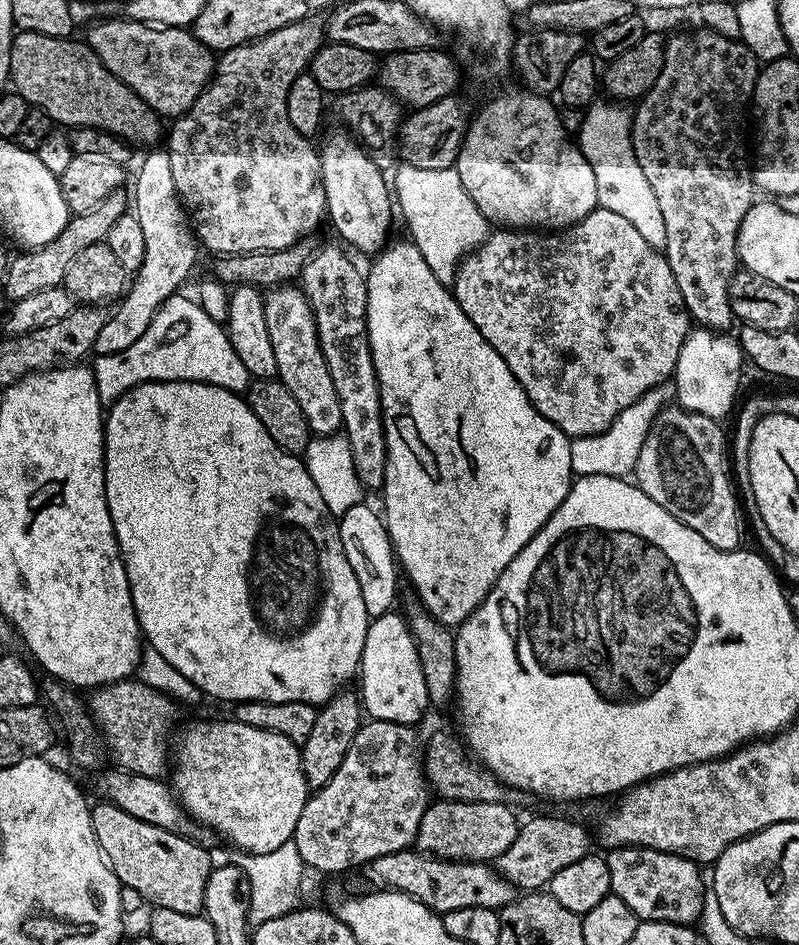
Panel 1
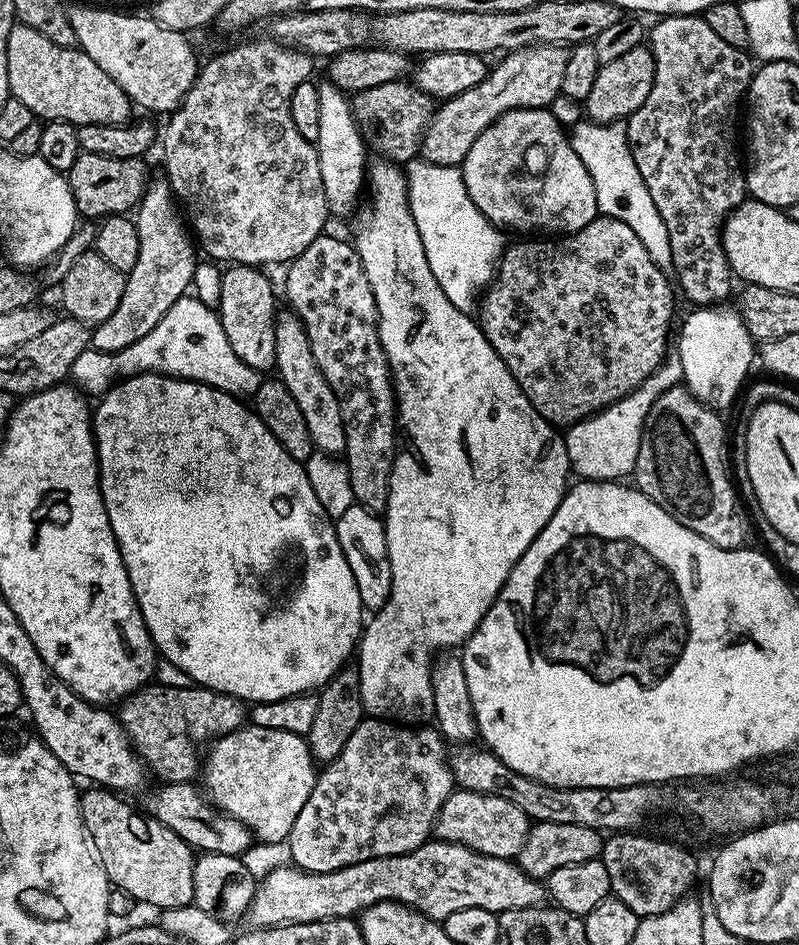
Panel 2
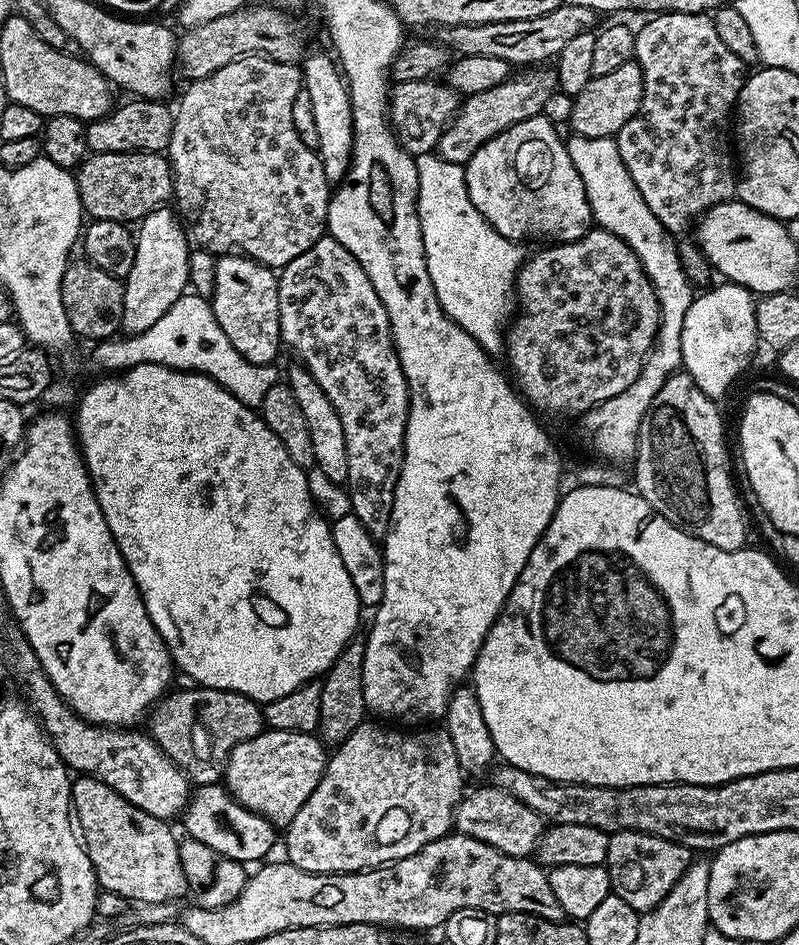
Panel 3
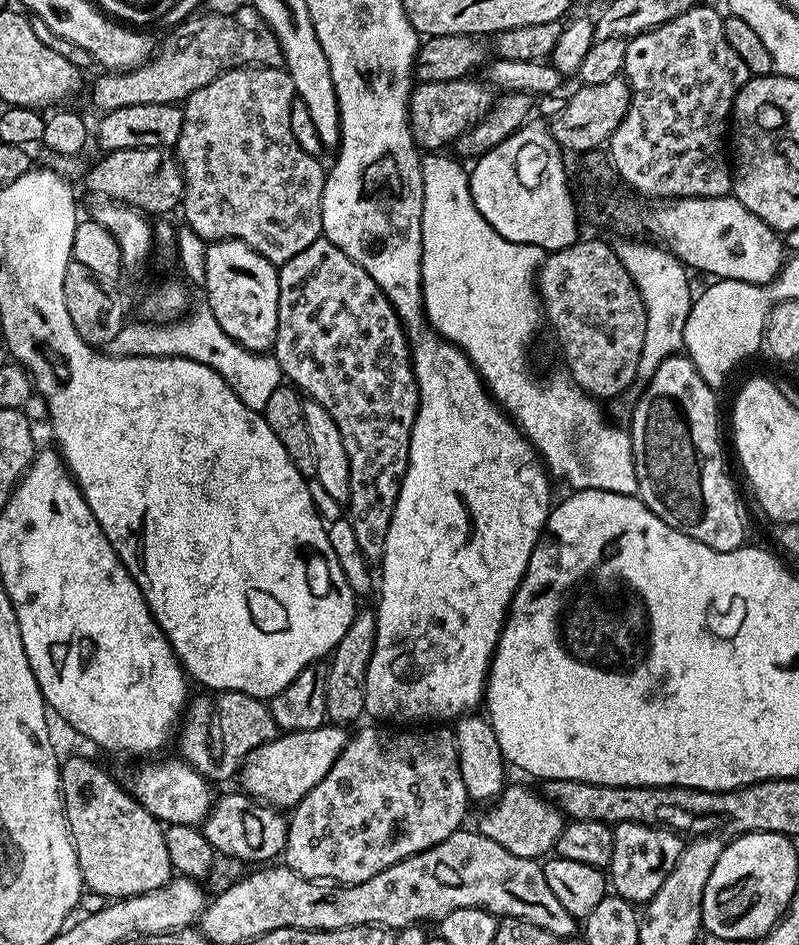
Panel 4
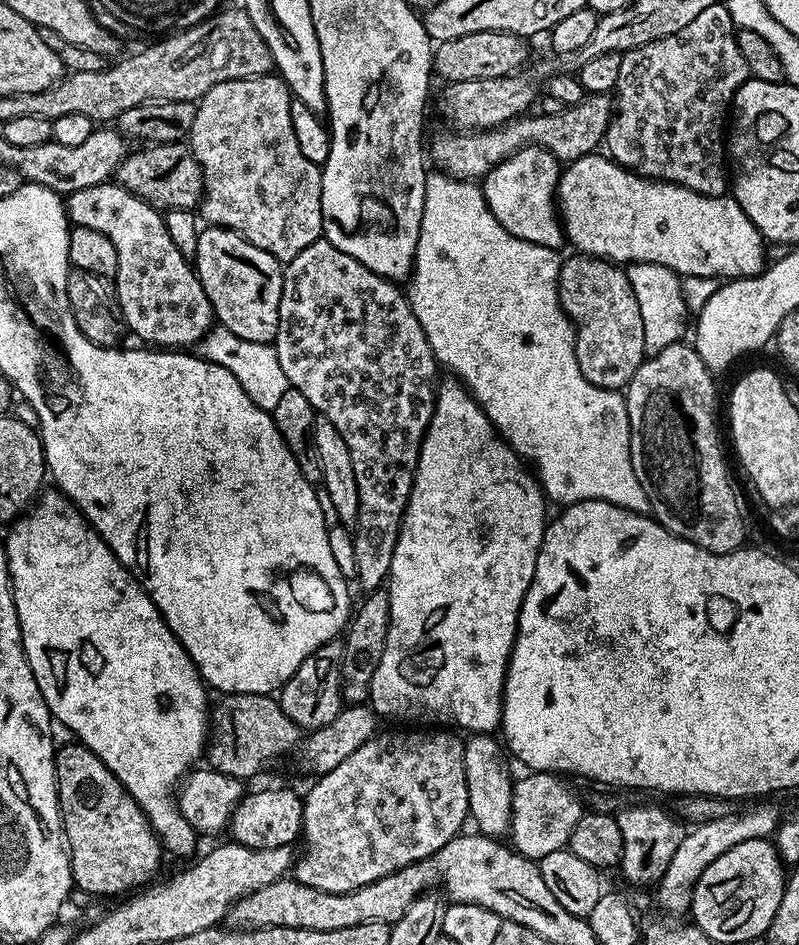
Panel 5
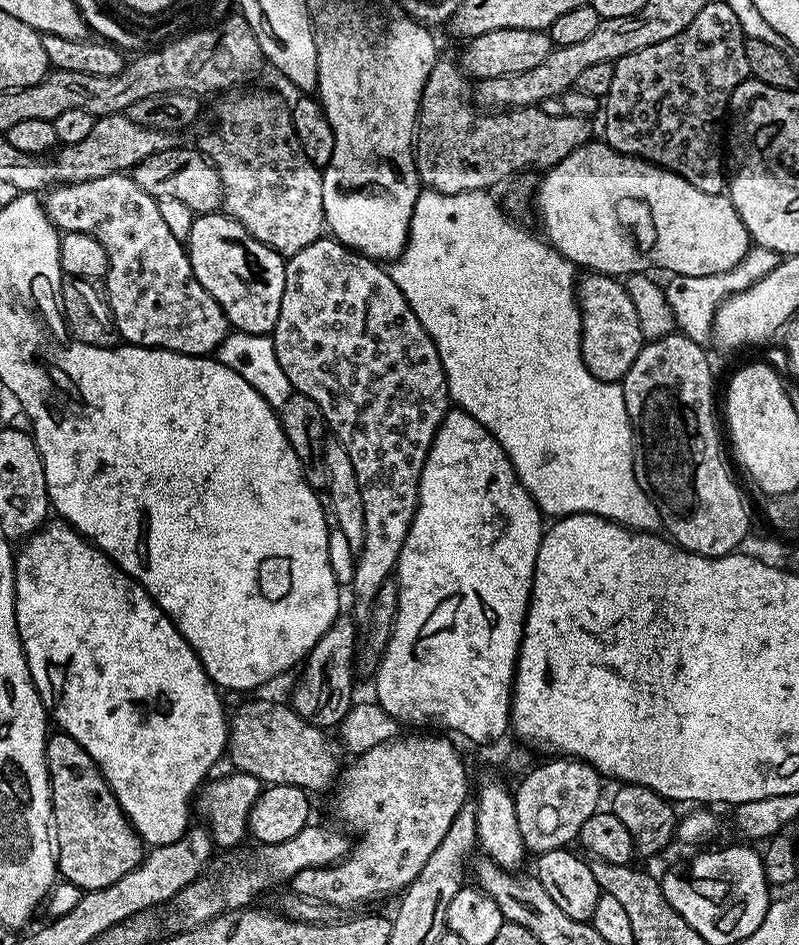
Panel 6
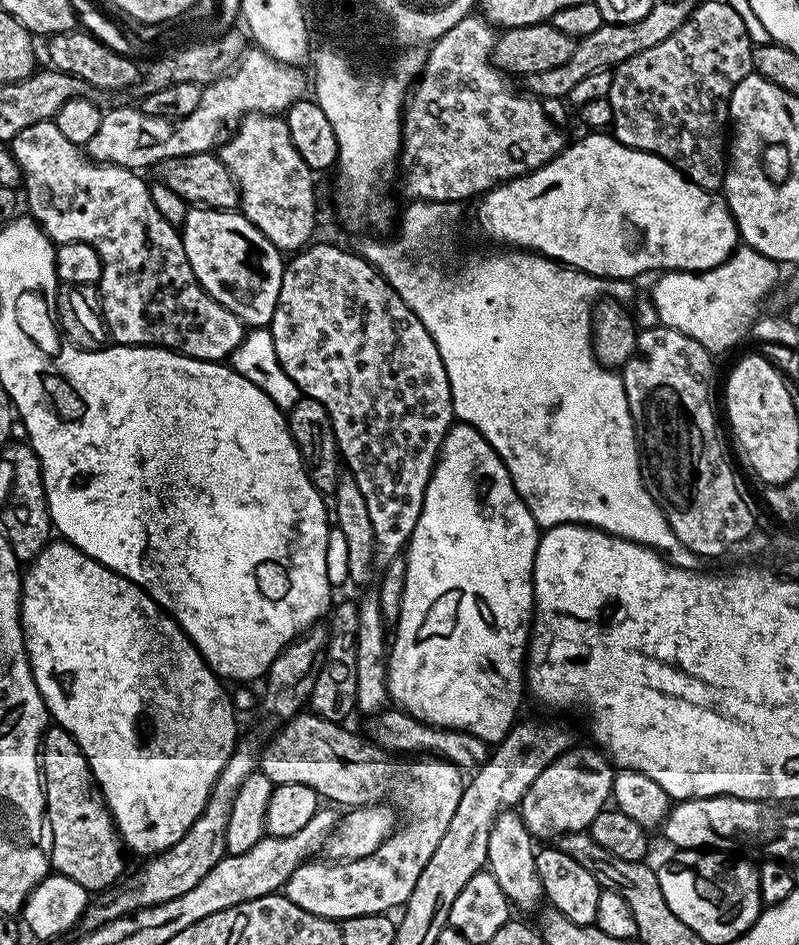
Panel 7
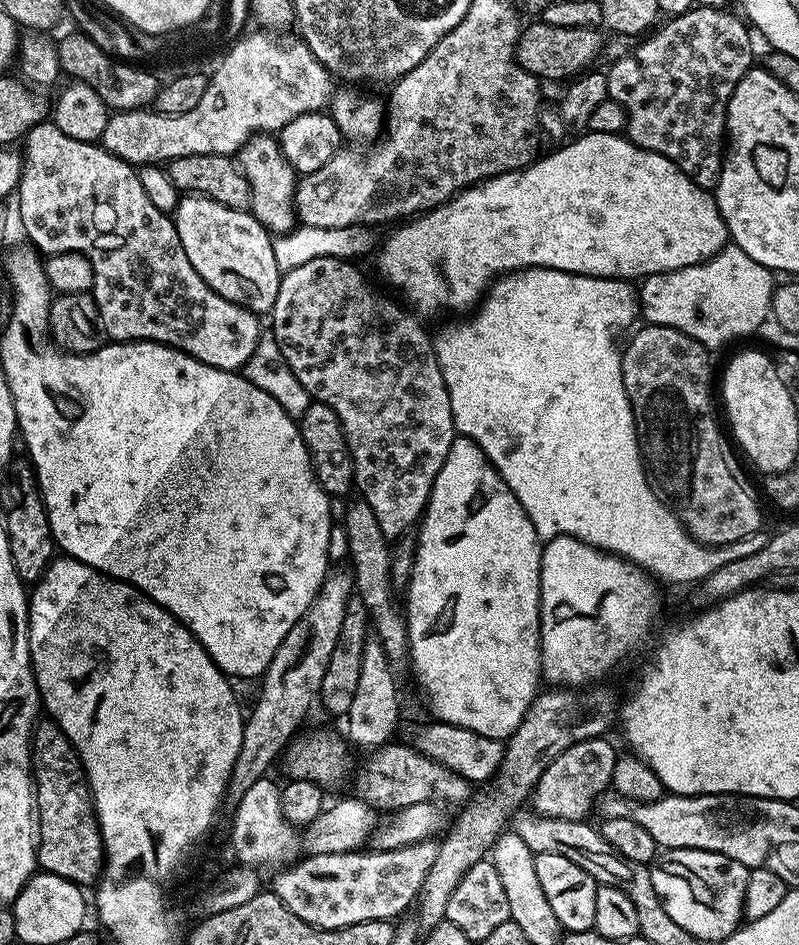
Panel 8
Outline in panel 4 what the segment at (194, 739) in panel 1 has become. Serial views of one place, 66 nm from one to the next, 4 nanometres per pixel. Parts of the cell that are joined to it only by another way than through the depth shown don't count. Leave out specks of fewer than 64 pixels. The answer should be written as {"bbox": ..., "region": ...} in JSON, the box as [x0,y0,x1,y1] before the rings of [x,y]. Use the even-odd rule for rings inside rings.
{"bbox":[238,722,349,810],"region":[[[331,722],[314,730],[278,734],[244,759],[244,766],[238,773],[239,779],[244,779],[243,791],[277,810],[292,810],[322,782],[349,739],[343,727]]]}

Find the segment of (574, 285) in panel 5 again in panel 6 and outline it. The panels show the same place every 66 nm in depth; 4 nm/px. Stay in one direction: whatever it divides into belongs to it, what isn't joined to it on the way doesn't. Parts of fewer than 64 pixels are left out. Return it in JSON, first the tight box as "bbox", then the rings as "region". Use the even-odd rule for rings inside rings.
{"bbox":[578,272,646,382],"region":[[[588,272],[578,280],[578,303],[580,306],[580,349],[584,364],[594,374],[598,382],[620,382],[634,366],[634,358],[638,358],[640,349],[646,341],[639,326],[637,311],[631,301],[625,285],[617,277],[604,276],[600,272]]]}

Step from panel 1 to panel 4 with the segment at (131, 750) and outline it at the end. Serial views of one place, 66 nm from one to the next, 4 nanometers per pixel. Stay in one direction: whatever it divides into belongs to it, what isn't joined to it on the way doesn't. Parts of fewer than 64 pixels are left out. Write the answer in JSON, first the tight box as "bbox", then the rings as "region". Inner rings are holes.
{"bbox":[178,692,278,781],"region":[[[216,692],[204,695],[208,696],[193,695],[186,705],[178,728],[179,755],[208,781],[228,780],[239,773],[251,752],[278,735],[278,729],[267,703],[250,694]]]}

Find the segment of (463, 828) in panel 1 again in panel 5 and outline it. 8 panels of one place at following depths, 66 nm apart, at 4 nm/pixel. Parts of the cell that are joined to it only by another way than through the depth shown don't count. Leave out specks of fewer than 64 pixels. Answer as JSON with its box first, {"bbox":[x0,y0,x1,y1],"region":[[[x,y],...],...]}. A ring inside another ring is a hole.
{"bbox":[510,771,585,861],"region":[[[529,771],[512,785],[512,826],[510,844],[526,858],[540,861],[546,854],[565,847],[569,836],[584,815],[585,805],[580,805],[576,792],[563,775],[554,772]]]}

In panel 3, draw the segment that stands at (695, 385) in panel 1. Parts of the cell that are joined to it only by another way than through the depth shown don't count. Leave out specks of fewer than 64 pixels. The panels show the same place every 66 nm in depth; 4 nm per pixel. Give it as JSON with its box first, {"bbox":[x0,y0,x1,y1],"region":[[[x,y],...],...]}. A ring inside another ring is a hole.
{"bbox":[681,282,758,398],"region":[[[720,282],[709,292],[701,291],[685,314],[681,332],[681,358],[683,371],[695,378],[704,393],[721,398],[728,387],[744,372],[758,349],[756,335],[756,306],[753,293],[740,284]]]}

